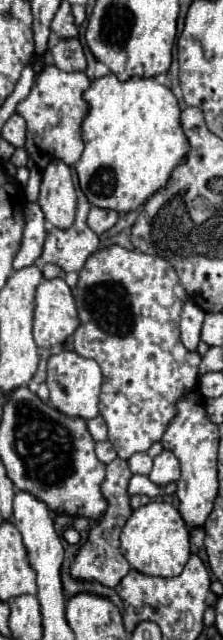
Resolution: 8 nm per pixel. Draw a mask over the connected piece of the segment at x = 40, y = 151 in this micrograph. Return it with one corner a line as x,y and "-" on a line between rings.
43,65
41,73
31,87
31,93
17,105
17,113
27,121
27,143
25,149
35,161
39,171
57,159
73,165
83,153
81,141
81,121
87,113
87,103
83,101
83,91
91,85
83,71
61,71
55,65

